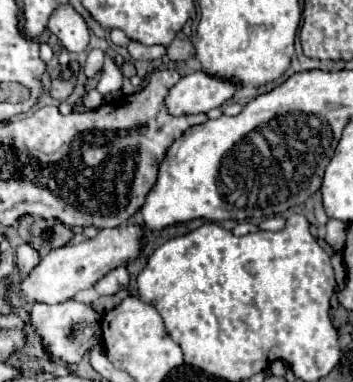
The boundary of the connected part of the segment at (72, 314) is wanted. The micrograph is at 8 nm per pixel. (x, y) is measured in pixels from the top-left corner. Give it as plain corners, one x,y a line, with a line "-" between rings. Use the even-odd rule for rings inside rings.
67,300
63,304
37,304
31,308
31,326
41,336
41,346
49,358
59,360
63,364
81,362
81,358
89,352
89,346
101,342
101,316
89,308
87,304

